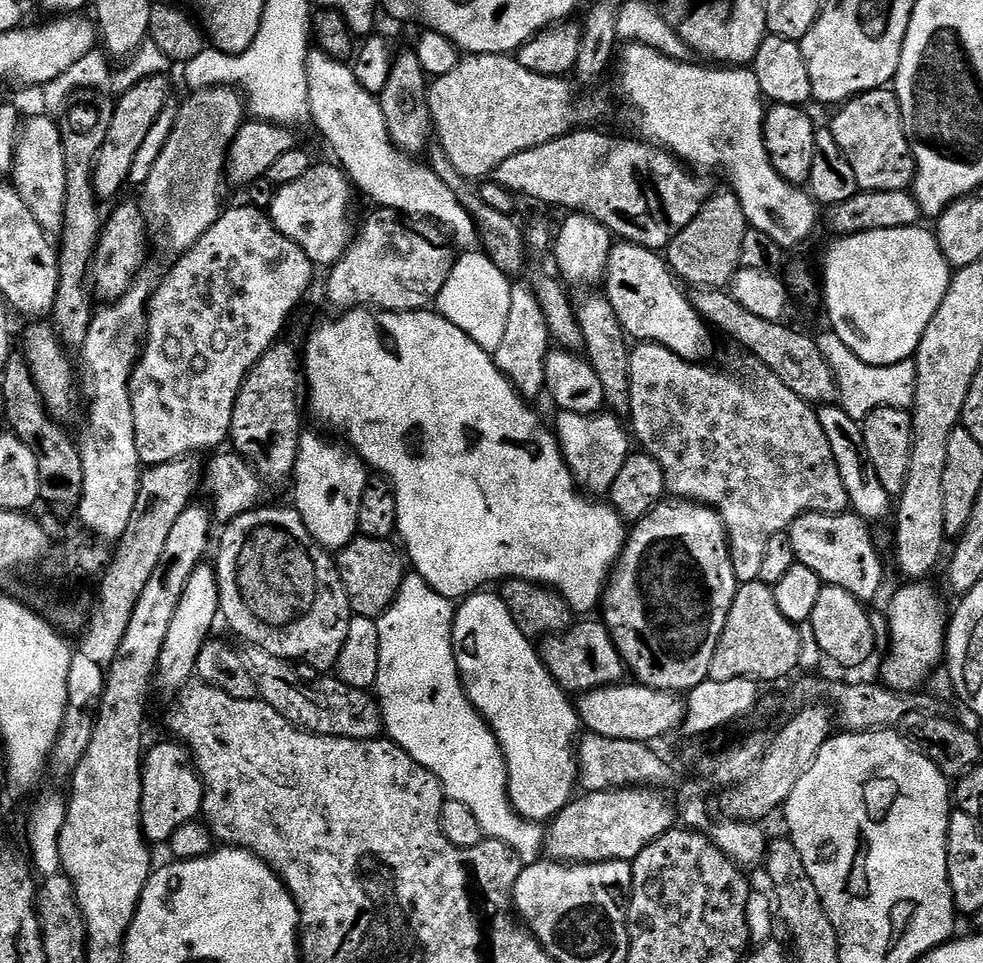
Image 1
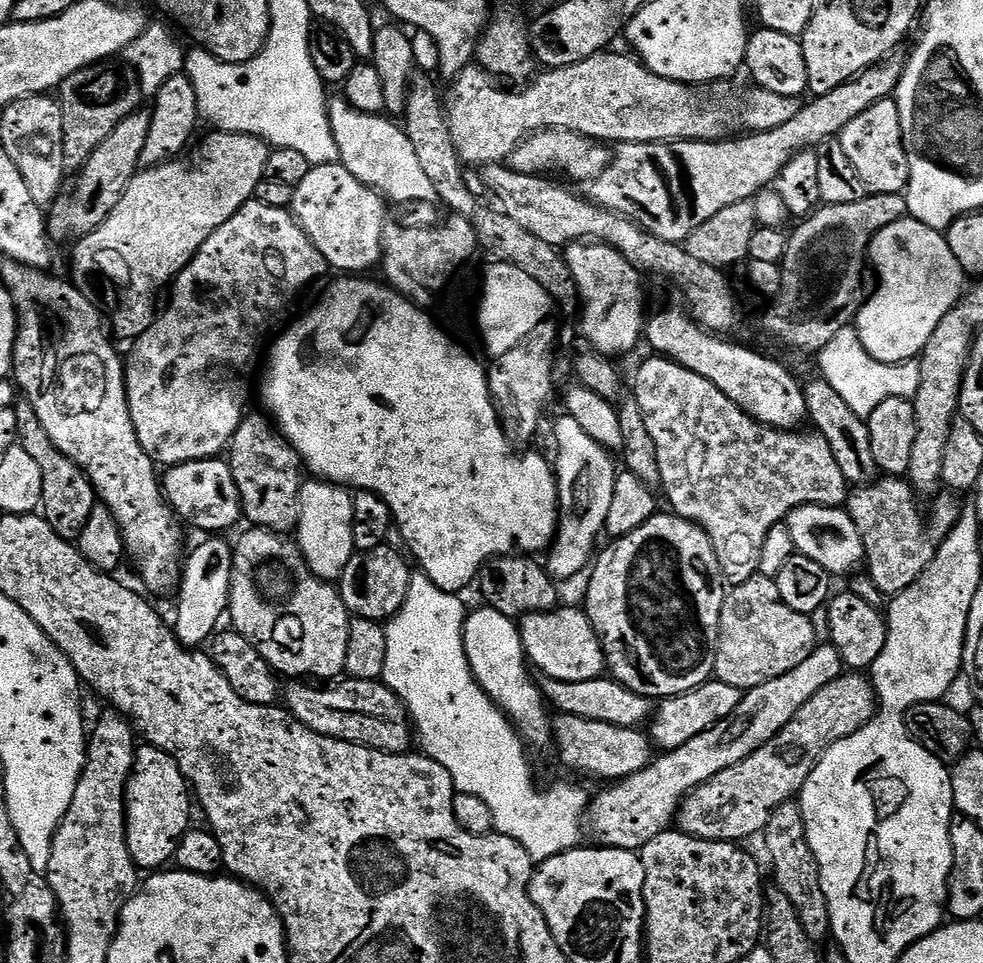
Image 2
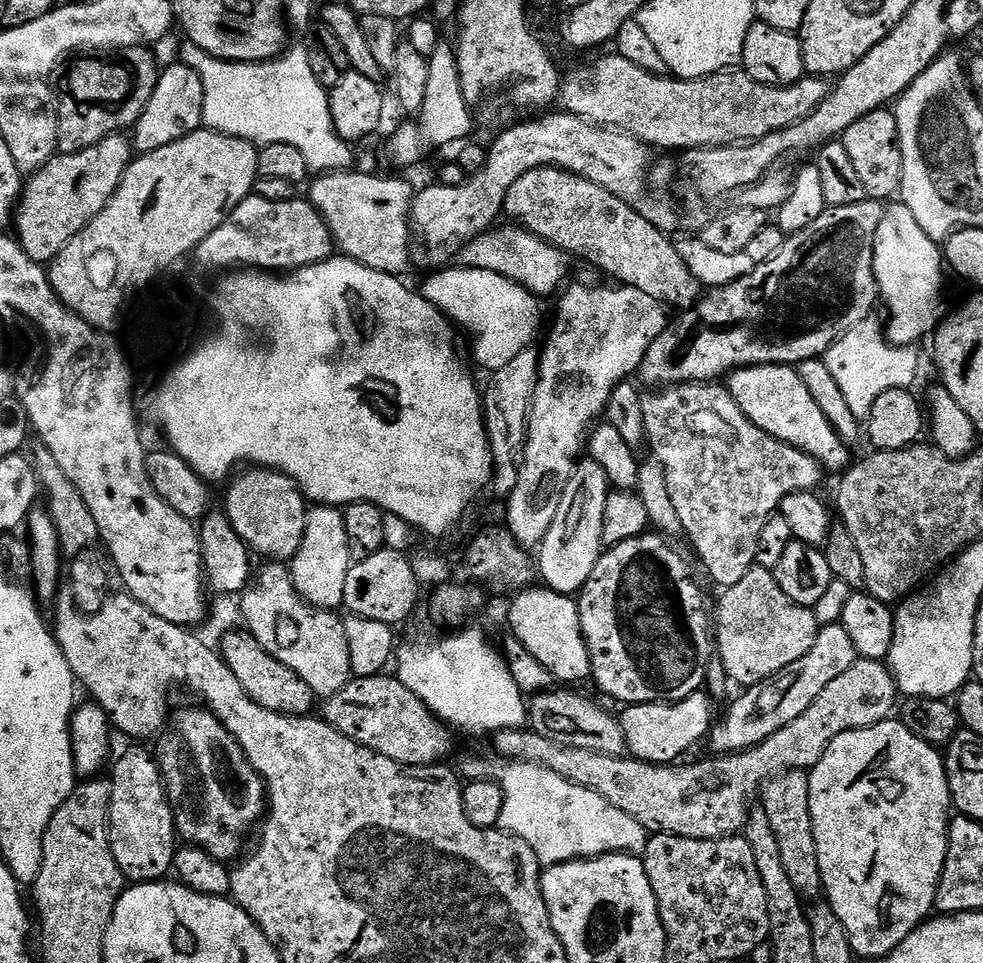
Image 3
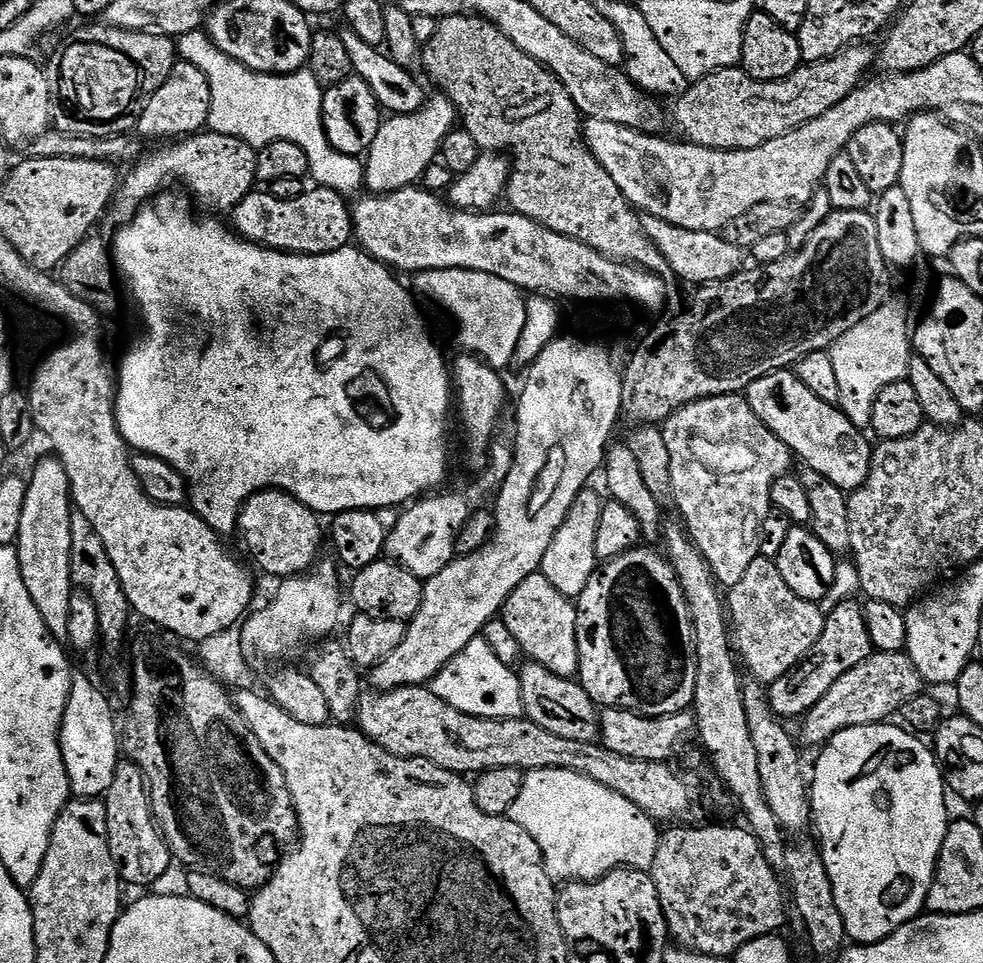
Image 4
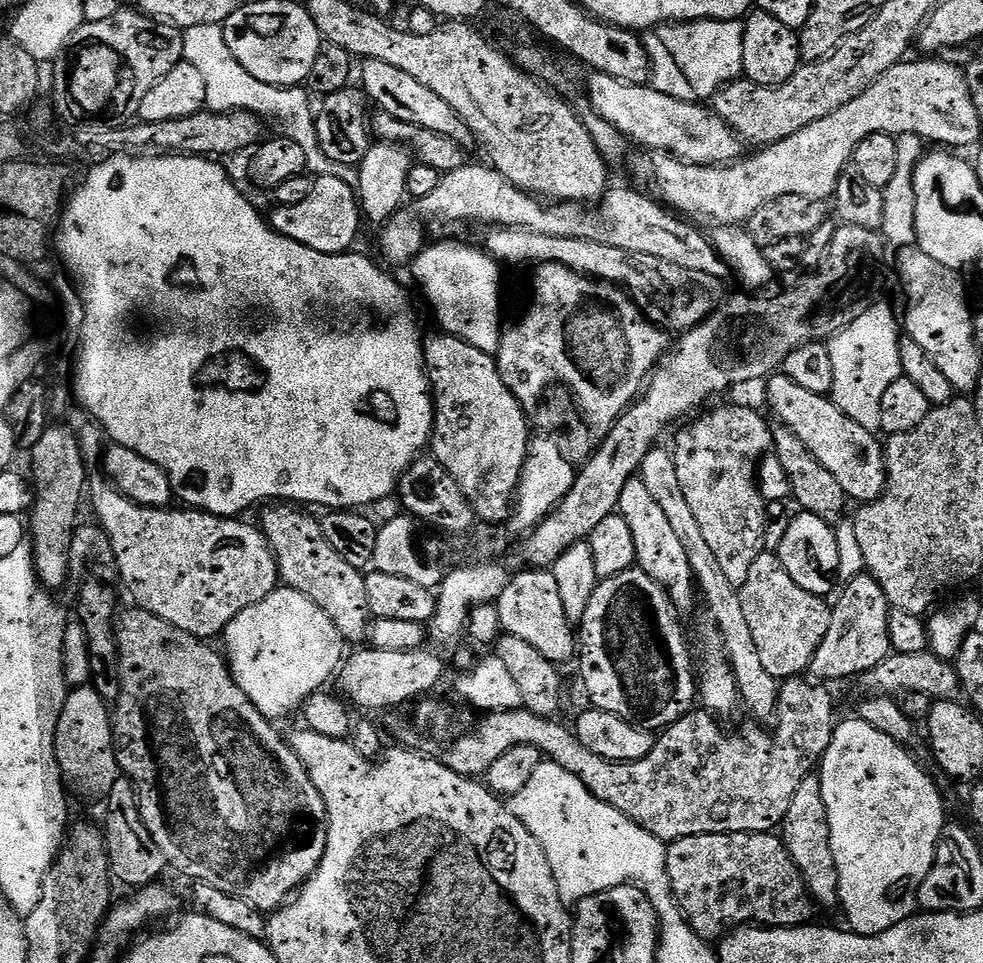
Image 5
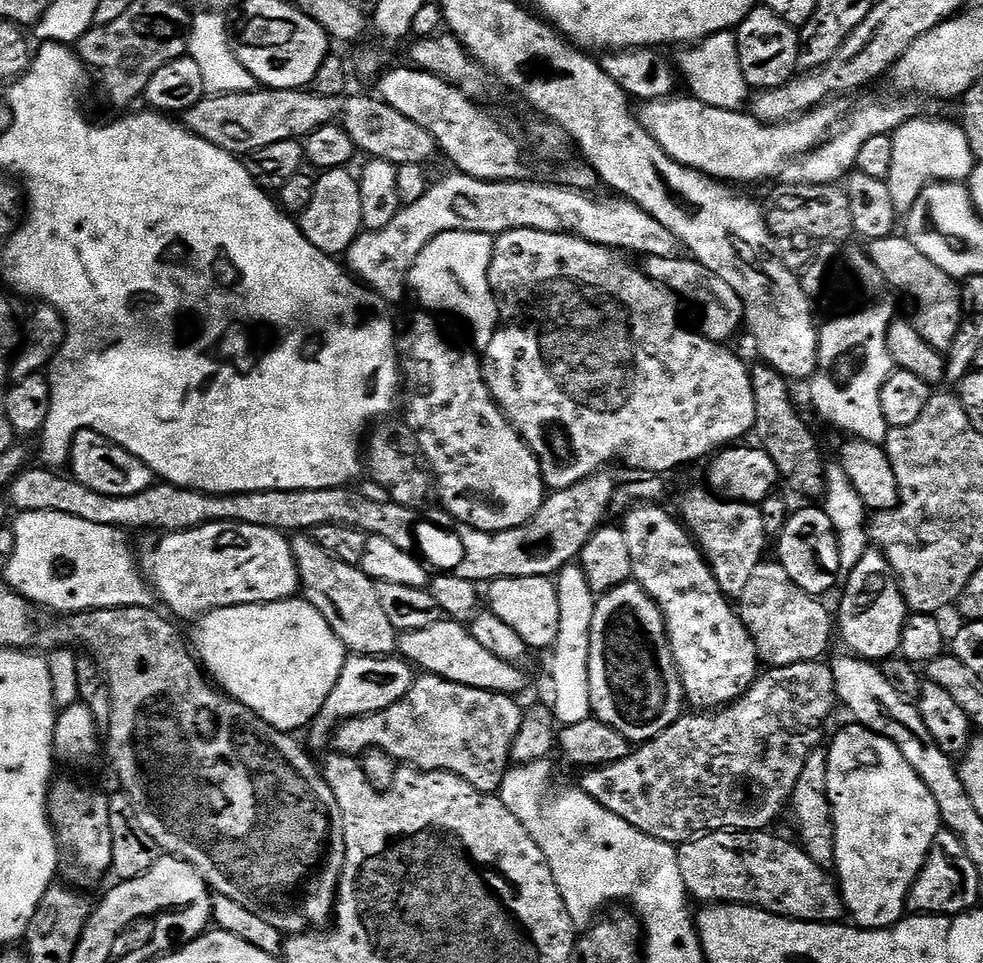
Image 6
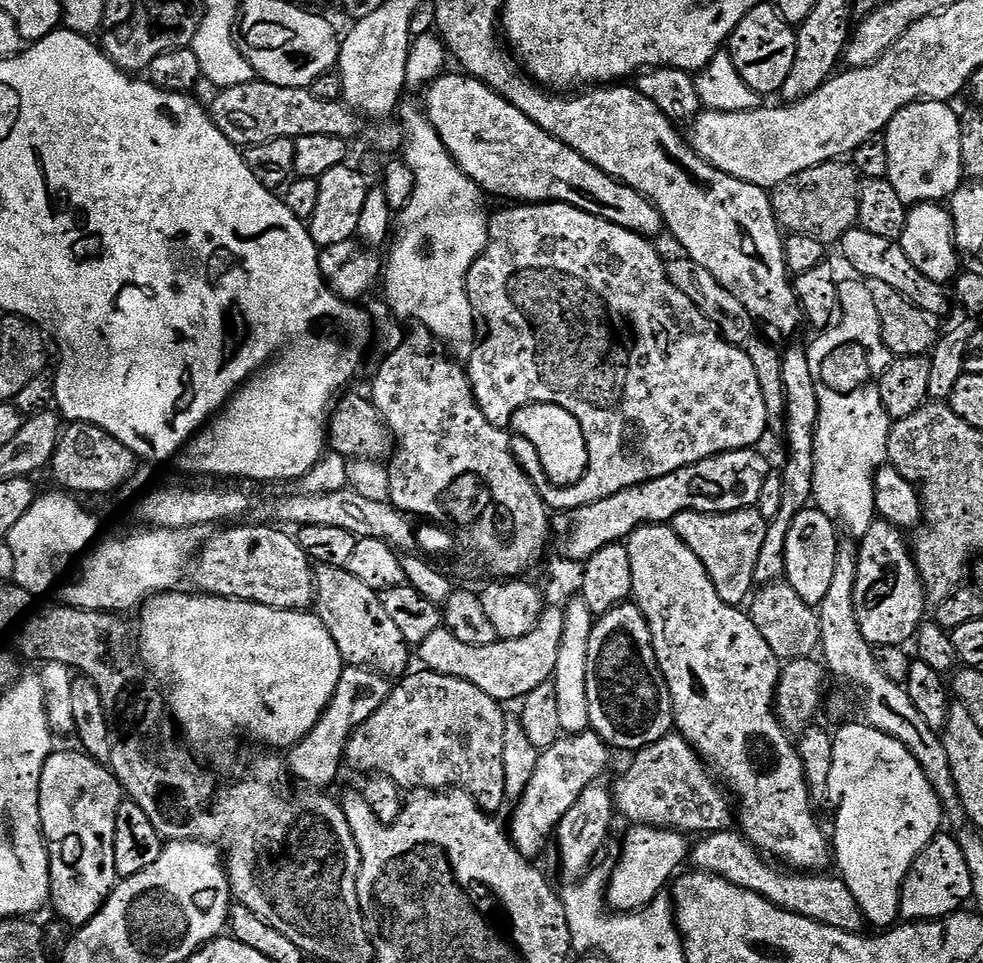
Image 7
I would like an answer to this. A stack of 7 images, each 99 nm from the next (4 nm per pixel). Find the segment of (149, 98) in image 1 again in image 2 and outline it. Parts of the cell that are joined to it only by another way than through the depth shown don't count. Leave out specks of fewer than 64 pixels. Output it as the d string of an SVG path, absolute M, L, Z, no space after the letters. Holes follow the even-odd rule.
M148 110L132 112L117 126L114 134L110 134L110 138L106 138L106 142L102 142L102 146L98 146L94 154L90 154L90 158L75 177L76 188L69 187L53 202L47 213L48 234L53 241L79 240L88 232L102 226L110 210L118 206L118 198L126 194L126 186L130 186L140 168L140 155L142 146L146 146L146 137L150 134L151 117L152 113Z

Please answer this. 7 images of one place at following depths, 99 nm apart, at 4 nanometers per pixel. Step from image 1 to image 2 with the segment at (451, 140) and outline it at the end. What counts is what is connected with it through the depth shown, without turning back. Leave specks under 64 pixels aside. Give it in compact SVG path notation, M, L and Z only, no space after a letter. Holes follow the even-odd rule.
M605 50L594 54L590 58L586 58L586 62L574 62L574 66L562 66L561 68L550 68L541 71L531 81L533 82L529 88L520 88L517 92L507 92L504 88L499 88L497 81L492 73L485 72L479 66L469 66L464 68L456 75L456 79L451 81L449 92L446 92L446 115L448 117L448 129L450 130L450 138L454 138L454 146L458 150L461 161L468 166L483 166L488 163L504 162L509 159L514 151L527 136L533 132L545 132L548 128L554 130L566 130L567 132L577 132L579 136L586 136L593 142L599 140L609 140L609 145L617 144L649 144L650 142L670 141L670 140L726 140L729 138L739 138L745 134L753 132L765 132L766 130L775 130L777 126L783 126L785 122L790 122L790 118L795 118L798 110L802 107L801 97L783 96L782 94L774 94L772 90L765 88L757 88L744 84L732 84L731 79L716 80L713 84L683 84L682 82L674 82L662 78L658 74L654 74L647 66L640 63L635 55L627 54L623 56L620 52L612 52L613 50Z

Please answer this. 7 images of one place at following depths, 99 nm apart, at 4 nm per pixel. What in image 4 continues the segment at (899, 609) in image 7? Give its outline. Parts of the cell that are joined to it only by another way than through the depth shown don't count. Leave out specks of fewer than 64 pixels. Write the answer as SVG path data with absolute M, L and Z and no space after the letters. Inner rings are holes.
M855 599L847 600L839 604L833 612L827 613L819 642L788 675L767 685L768 701L777 716L803 717L804 713L815 706L818 698L822 698L822 694L826 694L826 690L830 690L830 686L834 686L834 682L838 682L838 678L846 674L846 670L854 670L854 666L872 655L874 649L870 642L864 610L856 603Z

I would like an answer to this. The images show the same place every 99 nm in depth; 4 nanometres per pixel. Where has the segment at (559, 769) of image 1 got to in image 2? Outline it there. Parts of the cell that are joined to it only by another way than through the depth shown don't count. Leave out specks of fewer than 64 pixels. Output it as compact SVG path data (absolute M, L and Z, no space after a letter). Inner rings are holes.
M480 606L477 612L469 611L464 621L464 649L476 683L482 686L482 690L495 702L497 708L502 709L504 715L512 721L512 725L520 733L520 739L524 741L525 745L532 747L533 744L536 748L544 748L548 744L549 747L553 743L553 717L548 716L548 712L550 713L549 705L546 703L544 695L540 692L539 683L537 683L533 673L530 671L517 621L512 620L506 614L498 614L498 610L487 606Z

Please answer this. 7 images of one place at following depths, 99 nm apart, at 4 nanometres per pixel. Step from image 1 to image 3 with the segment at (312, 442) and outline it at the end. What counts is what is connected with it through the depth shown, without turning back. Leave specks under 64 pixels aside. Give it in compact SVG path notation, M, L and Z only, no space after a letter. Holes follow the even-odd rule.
M336 506L309 507L308 529L298 554L290 561L292 585L300 597L315 608L339 609L346 594L346 574L352 569L353 563L343 511Z

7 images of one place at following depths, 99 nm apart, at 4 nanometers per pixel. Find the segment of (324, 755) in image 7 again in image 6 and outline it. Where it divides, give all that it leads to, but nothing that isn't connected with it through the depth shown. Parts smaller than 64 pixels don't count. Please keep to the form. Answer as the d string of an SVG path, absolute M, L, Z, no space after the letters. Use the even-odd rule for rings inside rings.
M349 655L342 666L342 674L338 674L338 682L334 682L334 690L330 690L330 698L326 698L322 710L310 725L307 747L327 749L333 732L342 721L394 706L394 702L398 702L410 691L413 679L413 665L403 658L395 655L379 658Z

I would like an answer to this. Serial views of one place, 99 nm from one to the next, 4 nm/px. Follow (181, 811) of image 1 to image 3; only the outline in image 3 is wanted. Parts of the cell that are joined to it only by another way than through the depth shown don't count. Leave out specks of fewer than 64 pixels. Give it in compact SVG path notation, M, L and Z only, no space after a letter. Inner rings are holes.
M128 746L120 757L115 757L111 765L112 797L108 811L108 837L114 854L114 862L118 862L120 872L125 881L132 884L151 884L165 879L164 876L173 871L178 851L176 819L172 813L172 803L168 801L168 790L164 787L164 776L160 773L157 757L144 746Z

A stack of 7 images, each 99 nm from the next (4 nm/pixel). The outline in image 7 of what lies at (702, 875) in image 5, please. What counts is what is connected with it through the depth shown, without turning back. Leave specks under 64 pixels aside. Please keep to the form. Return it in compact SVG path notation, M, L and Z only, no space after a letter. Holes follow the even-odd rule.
M736 830L714 832L699 840L702 841L697 845L695 843L690 852L691 863L696 863L693 865L699 871L721 876L734 886L745 888L766 898L782 910L793 912L802 918L810 918L822 926L830 926L853 934L865 931L866 921L862 908L855 901L854 894L850 894L850 886L846 886L846 882L840 879L839 875L793 874L766 858L760 849L755 848L743 834Z

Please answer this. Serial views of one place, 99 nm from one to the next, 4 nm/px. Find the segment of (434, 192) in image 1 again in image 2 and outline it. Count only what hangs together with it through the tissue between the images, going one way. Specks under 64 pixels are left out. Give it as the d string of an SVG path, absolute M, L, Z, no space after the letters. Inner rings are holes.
M334 96L329 99L328 117L330 118L331 130L334 132L334 138L338 145L341 163L364 185L370 186L391 203L435 203L437 201L434 194L434 186L431 185L430 178L423 172L423 167L419 164L419 159L417 154L415 154L414 146L411 145L410 138L405 134L401 125L382 114L354 110L342 96L337 96L337 98Z

